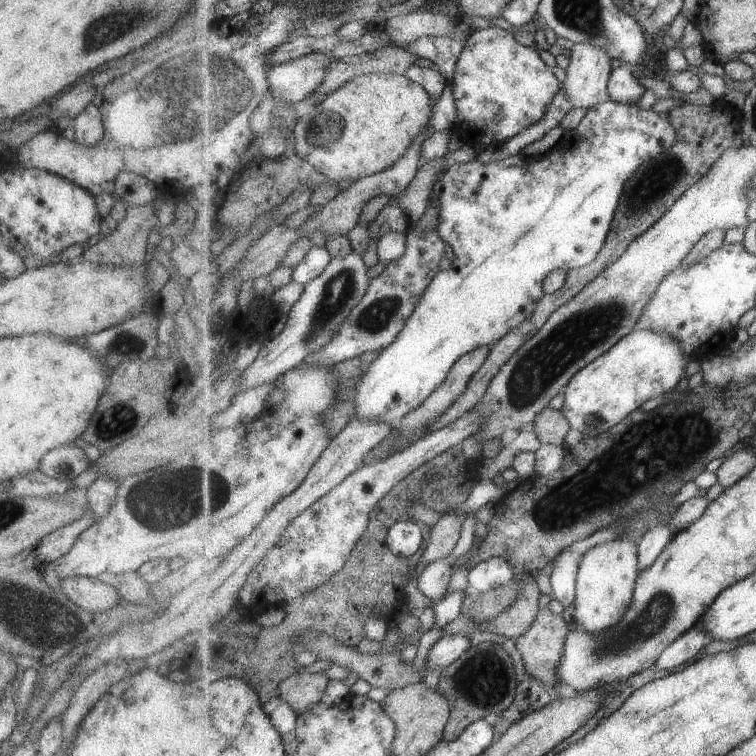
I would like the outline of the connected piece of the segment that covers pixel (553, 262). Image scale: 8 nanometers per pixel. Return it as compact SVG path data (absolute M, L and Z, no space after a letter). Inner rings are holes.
M609 100L590 108L576 129L568 136L565 136L560 143L555 144L540 156L533 158L529 155L523 156L519 154L487 163L483 163L476 158L466 163L452 163L443 176L435 182L430 195L430 200L437 202L437 208L439 208L437 232L450 247L450 268L439 272L433 282L429 284L428 291L425 292L424 298L421 299L416 311L409 318L405 330L401 332L401 336L393 344L385 347L383 354L375 362L371 362L371 366L367 368L365 374L360 374L355 394L353 394L355 413L350 418L369 420L369 422L387 422L387 424L396 426L407 414L417 410L421 404L424 404L425 400L429 399L429 396L437 388L441 387L443 380L448 377L449 370L453 368L453 364L462 356L477 347L493 346L514 328L521 326L536 311L539 301L546 295L544 282L551 272L557 269L570 271L571 269L581 268L586 264L592 263L597 258L597 255L600 254L601 249L605 246L605 242L607 242L613 218L615 218L617 208L621 204L621 198L625 194L625 184L637 172L637 168L643 166L645 162L653 160L655 156L661 156L663 152L667 152L675 144L676 139L676 126L671 124L668 115L657 114L651 108L641 110L636 105Z

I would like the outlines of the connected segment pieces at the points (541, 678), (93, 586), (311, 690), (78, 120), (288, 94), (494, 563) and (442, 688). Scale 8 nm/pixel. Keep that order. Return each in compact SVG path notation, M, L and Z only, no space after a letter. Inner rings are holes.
M550 606L541 608L533 626L516 638L516 646L520 650L525 668L537 682L541 682L547 688L553 688L559 682L559 664L565 654L565 644L572 626L561 614L555 614Z
M70 576L60 580L59 586L59 592L89 612L103 612L113 608L120 599L113 586L93 577Z
M296 673L279 684L280 700L288 702L300 714L319 703L329 686L324 673Z
M91 102L71 120L73 124L73 140L81 146L93 146L103 140L105 134L102 126L102 109L98 109Z
M311 53L289 64L274 65L269 74L269 97L277 104L295 104L311 98L325 82L335 57Z
M501 556L489 558L470 569L467 576L469 590L485 593L507 584L516 575L517 572L509 560Z
M485 642L469 648L459 660L441 670L438 692L444 693L452 705L451 718L444 730L444 740L459 738L477 720L487 719L491 712L505 712L518 691L515 666L510 652L497 642Z

